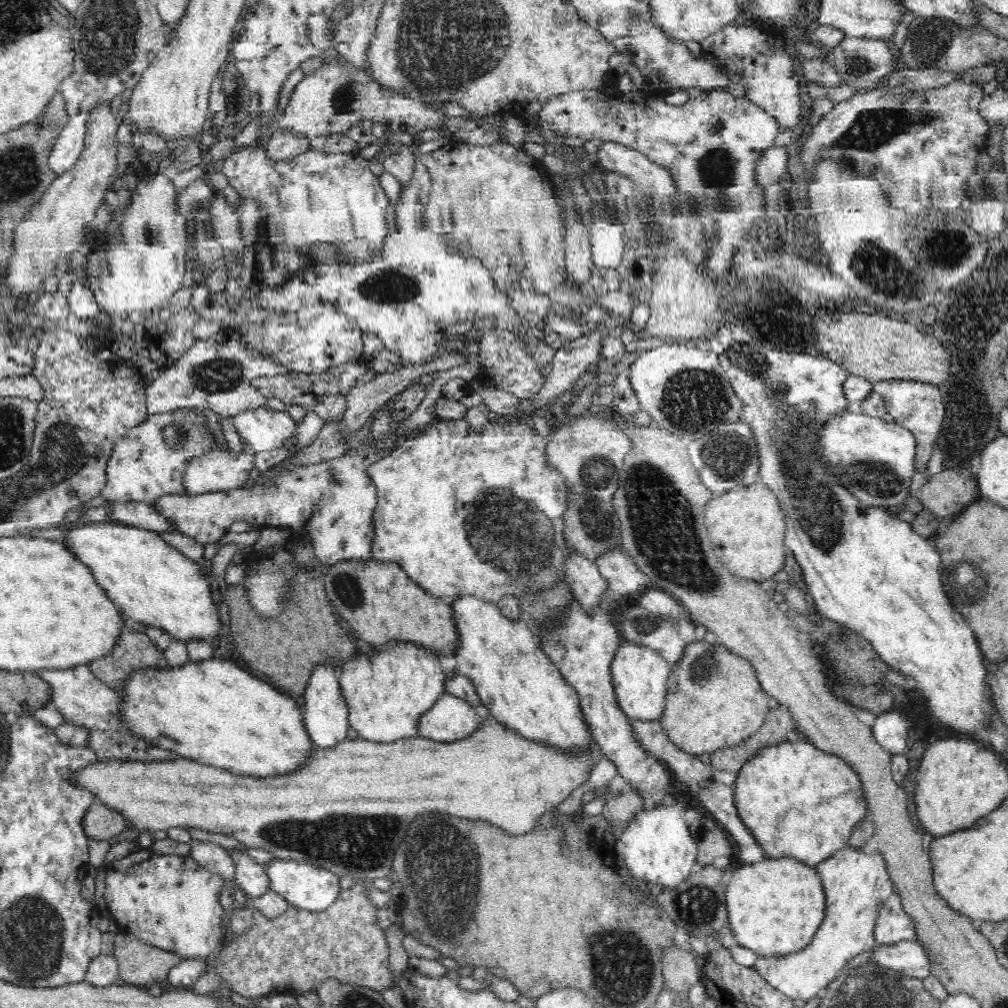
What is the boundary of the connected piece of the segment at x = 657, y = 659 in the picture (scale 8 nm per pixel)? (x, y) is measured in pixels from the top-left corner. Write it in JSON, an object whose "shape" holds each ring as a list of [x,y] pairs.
{"shape":[[[625,641],[618,648],[611,664],[612,682],[621,709],[630,719],[660,719],[664,712],[671,668],[655,649]]]}

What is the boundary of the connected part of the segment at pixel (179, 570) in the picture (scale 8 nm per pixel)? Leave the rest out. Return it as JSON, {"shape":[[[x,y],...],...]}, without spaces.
{"shape":[[[87,522],[59,535],[67,548],[91,568],[96,582],[107,592],[116,608],[119,608],[128,621],[142,622],[145,626],[164,630],[165,634],[173,638],[173,642],[185,645],[218,642],[218,636],[222,632],[220,612],[212,600],[212,590],[202,570],[196,561],[190,560],[176,548],[164,543],[156,531],[105,522]]]}

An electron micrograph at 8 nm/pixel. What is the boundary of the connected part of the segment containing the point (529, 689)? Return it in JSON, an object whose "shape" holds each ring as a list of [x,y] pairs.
{"shape":[[[469,594],[456,597],[450,605],[457,630],[457,648],[453,657],[456,658],[458,675],[468,677],[475,684],[481,704],[488,708],[490,716],[528,740],[547,741],[547,744],[558,744],[559,748],[576,748],[590,739],[576,691],[568,686],[561,670],[541,650],[536,630],[523,617],[504,616],[498,605]]]}

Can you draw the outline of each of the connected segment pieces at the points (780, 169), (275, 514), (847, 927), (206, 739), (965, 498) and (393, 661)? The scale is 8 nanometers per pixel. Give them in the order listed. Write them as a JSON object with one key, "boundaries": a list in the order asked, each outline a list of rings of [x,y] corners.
{"boundaries":[[[[787,145],[770,146],[764,151],[762,158],[759,160],[759,167],[756,168],[756,177],[759,178],[759,184],[762,184],[766,189],[776,189],[784,172],[790,168],[792,162],[788,160]]],[[[313,410],[307,411],[302,423],[297,424],[292,434],[296,436],[296,446],[290,449],[289,455],[282,462],[268,468],[265,472],[260,472],[255,483],[247,490],[240,487],[224,492],[204,492],[204,494],[197,495],[164,494],[152,506],[181,534],[202,545],[217,543],[228,533],[232,524],[245,521],[260,528],[288,528],[294,532],[294,539],[308,537],[313,555],[328,566],[352,559],[372,559],[372,548],[375,547],[376,540],[375,510],[379,502],[379,492],[368,468],[377,460],[390,455],[392,449],[376,448],[377,443],[369,437],[369,445],[362,446],[356,452],[344,452],[342,456],[332,457],[330,460],[313,461],[312,464],[292,463],[294,456],[315,442],[323,424],[322,416],[318,416]]],[[[848,844],[846,848],[840,848],[814,868],[821,876],[827,898],[826,914],[819,930],[816,931],[814,940],[798,952],[779,957],[764,958],[759,956],[753,964],[756,974],[760,975],[769,987],[794,1001],[808,1002],[812,1000],[820,990],[831,984],[837,977],[836,974],[848,964],[848,960],[875,948],[875,926],[879,912],[884,908],[890,895],[896,892],[885,858],[879,850],[868,854],[861,848],[855,848],[855,845]]],[[[214,657],[199,663],[188,660],[184,666],[169,667],[162,670],[149,670],[148,668],[148,670],[136,672],[136,674],[132,675],[130,683],[127,684],[127,694],[120,695],[123,700],[121,718],[123,718],[123,722],[130,724],[132,731],[135,731],[135,736],[146,737],[147,742],[150,744],[158,744],[160,748],[168,748],[172,752],[180,752],[184,758],[192,758],[192,760],[205,765],[230,770],[232,774],[252,776],[257,779],[290,775],[291,772],[299,771],[306,763],[310,763],[311,754],[319,748],[307,731],[303,717],[303,708],[298,706],[295,698],[286,696],[268,682],[240,669],[232,662],[228,662],[228,660],[220,660],[220,658]]],[[[944,468],[942,472],[928,477],[920,489],[919,500],[938,518],[956,514],[976,500],[978,484],[970,476],[974,476],[970,470],[956,472],[955,469]]],[[[410,640],[385,642],[376,646],[376,652],[372,654],[356,653],[339,665],[339,671],[351,727],[359,738],[380,743],[417,736],[418,718],[445,693],[449,678],[436,650]]]]}

